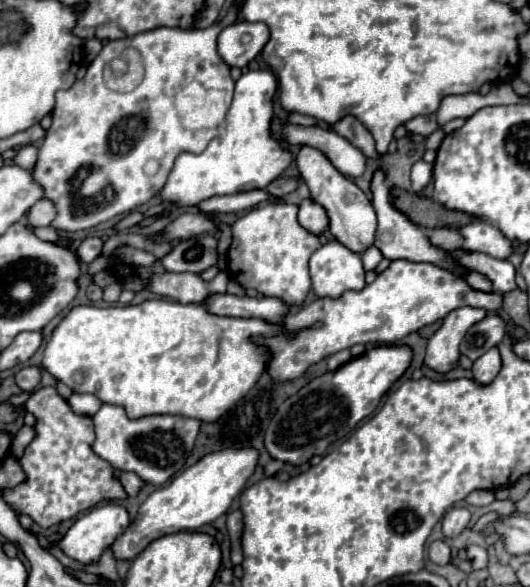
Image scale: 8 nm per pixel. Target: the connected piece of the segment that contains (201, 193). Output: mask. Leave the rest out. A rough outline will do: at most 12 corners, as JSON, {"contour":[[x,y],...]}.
{"contour":[[270,70],[236,82],[222,134],[158,196],[192,208],[260,190],[292,160],[270,136]]}

